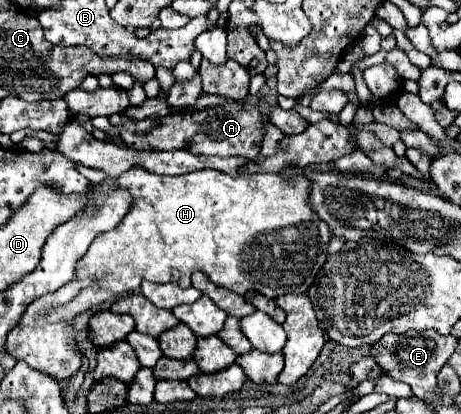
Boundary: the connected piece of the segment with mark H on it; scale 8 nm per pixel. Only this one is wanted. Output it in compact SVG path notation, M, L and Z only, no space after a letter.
M135 166L135 170L129 170L127 174L123 174L123 178L117 178L117 186L123 186L125 190L129 190L133 194L133 206L131 210L125 214L125 220L119 222L119 226L115 226L115 230L109 230L107 234L99 234L99 238L95 238L87 250L87 254L83 258L79 258L79 262L75 264L75 278L95 278L95 288L87 288L81 290L67 306L57 306L55 310L51 310L49 318L51 322L59 322L65 318L73 318L79 312L89 310L91 306L103 304L107 300L115 300L119 296L123 296L125 292L133 292L139 290L141 280L151 280L151 282L177 282L181 288L189 288L191 286L191 274L193 272L203 272L209 276L211 282L235 292L235 294L245 294L247 290L255 290L267 298L277 298L279 294L305 294L309 290L309 286L313 284L317 272L321 270L321 266L327 260L327 244L331 240L329 228L327 224L319 218L319 216L311 216L311 206L307 202L309 198L309 182L305 176L297 176L293 180L283 180L279 174L243 174L239 178L233 178L225 172L217 172L217 170L195 170L183 176L159 176L159 174L151 174L147 170L143 170L141 166Z

